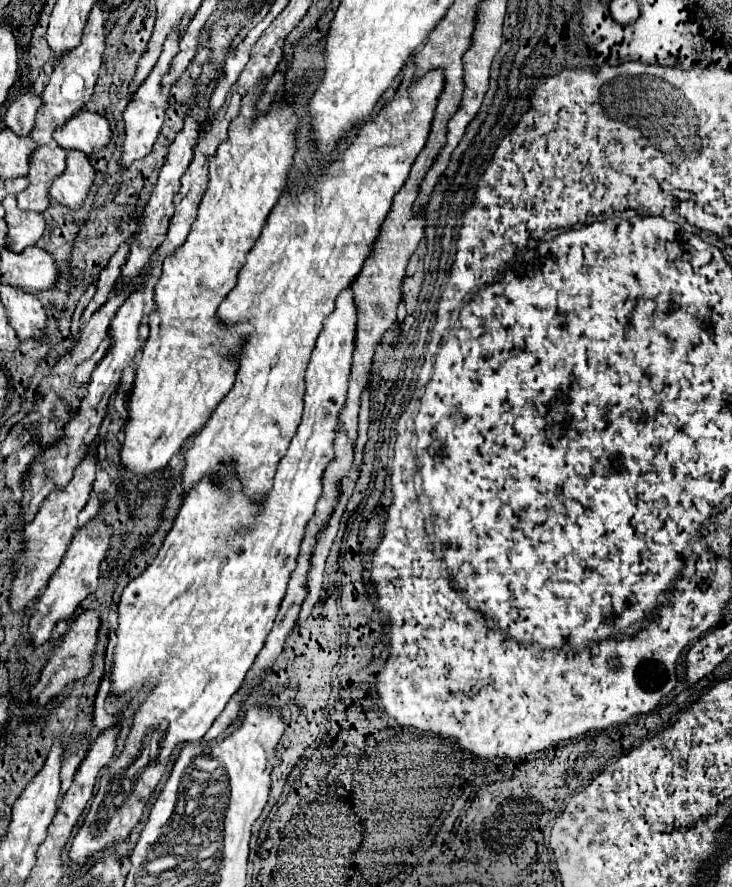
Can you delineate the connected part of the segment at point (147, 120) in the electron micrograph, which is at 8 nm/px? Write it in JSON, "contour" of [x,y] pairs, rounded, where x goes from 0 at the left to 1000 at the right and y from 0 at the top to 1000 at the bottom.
{"contour":[[[238,32],[238,36],[232,38],[232,43],[227,43],[224,56],[210,74],[210,79],[205,81],[205,86],[191,95],[191,99],[183,104],[175,122],[169,124],[169,140],[172,140],[172,158],[169,158],[169,171],[167,171],[167,187],[178,187],[183,180],[191,180],[194,176],[202,176],[208,171],[210,160],[216,158],[216,151],[221,147],[224,140],[224,131],[227,131],[227,122],[232,122],[232,106],[221,101],[221,88],[224,83],[230,83],[232,79],[232,70],[235,65],[243,61],[243,47],[249,41],[251,32]]]}

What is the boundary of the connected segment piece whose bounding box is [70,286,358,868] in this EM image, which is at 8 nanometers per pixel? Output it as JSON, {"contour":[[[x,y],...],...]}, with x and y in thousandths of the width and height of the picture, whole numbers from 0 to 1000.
{"contour":[[[473,322],[459,338],[456,352],[445,359],[445,365],[432,383],[432,392],[423,404],[418,419],[418,446],[415,446],[415,469],[396,501],[388,519],[383,519],[377,530],[377,541],[372,555],[355,566],[339,561],[331,552],[328,541],[320,532],[320,519],[303,521],[309,530],[303,532],[303,543],[295,541],[295,532],[279,537],[268,550],[251,561],[243,577],[238,595],[224,609],[216,626],[194,649],[183,652],[172,661],[167,676],[161,681],[161,708],[158,708],[158,731],[153,742],[153,773],[156,782],[178,782],[183,776],[208,771],[194,785],[194,794],[183,807],[178,830],[172,834],[169,848],[153,857],[145,875],[137,879],[137,891],[126,902],[123,915],[107,936],[96,970],[101,979],[120,974],[131,961],[158,954],[164,947],[180,938],[191,927],[197,909],[216,886],[232,850],[238,843],[254,837],[270,837],[287,823],[290,814],[301,807],[317,782],[331,773],[336,758],[347,749],[352,735],[361,728],[366,713],[372,710],[374,697],[380,692],[383,679],[391,670],[396,647],[404,640],[404,629],[410,622],[413,604],[418,591],[432,577],[432,566],[440,559],[440,537],[445,525],[456,519],[456,496],[459,480],[464,474],[464,462],[473,455],[475,426],[481,413],[481,397],[486,386],[486,361],[489,349],[484,343],[484,331]]]}

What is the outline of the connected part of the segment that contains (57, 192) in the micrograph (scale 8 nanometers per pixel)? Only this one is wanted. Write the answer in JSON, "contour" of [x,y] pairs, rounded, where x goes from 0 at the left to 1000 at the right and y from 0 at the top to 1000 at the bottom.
{"contour":[[[96,169],[93,187],[90,187],[87,196],[79,198],[74,203],[74,207],[68,210],[71,225],[82,228],[85,232],[90,232],[96,237],[109,237],[117,221],[126,214],[128,198],[131,198],[131,192],[123,185],[120,176],[107,169]]]}

